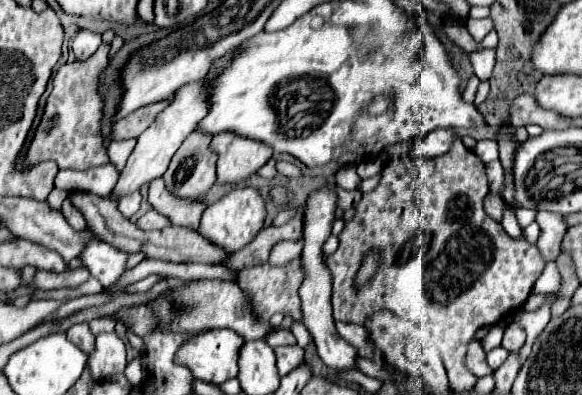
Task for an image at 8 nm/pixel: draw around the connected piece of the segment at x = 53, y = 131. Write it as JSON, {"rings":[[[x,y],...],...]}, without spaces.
{"rings":[[[101,46],[95,56],[91,56],[85,64],[67,62],[59,66],[53,76],[53,90],[47,98],[45,112],[41,116],[39,126],[31,138],[27,148],[27,156],[23,162],[23,170],[33,168],[39,162],[53,160],[59,170],[89,170],[95,166],[103,166],[109,162],[107,148],[103,146],[101,134],[101,118],[103,118],[103,96],[99,92],[99,78],[107,66],[109,46]]]}

